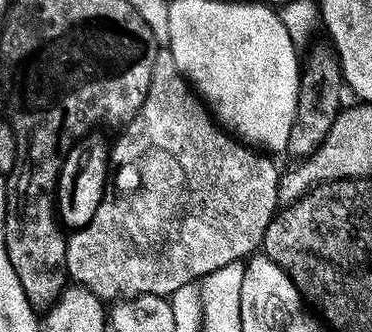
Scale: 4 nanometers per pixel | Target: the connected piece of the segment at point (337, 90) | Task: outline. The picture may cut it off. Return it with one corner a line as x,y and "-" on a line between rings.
317,44
310,49
312,52
305,56
301,64
297,110
285,149
286,155
295,156
291,158
296,161
303,161
311,156
325,142
326,135
329,134
330,127
333,126
341,109
339,99
345,95
342,66
339,65
338,55
333,47

